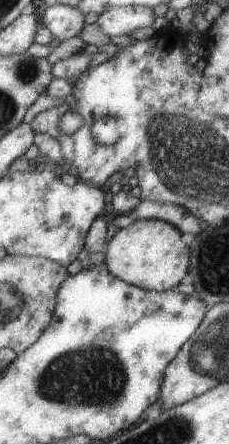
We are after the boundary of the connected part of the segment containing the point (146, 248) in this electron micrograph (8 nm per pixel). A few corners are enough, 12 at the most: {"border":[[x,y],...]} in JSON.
{"border":[[139,219],[107,243],[112,275],[145,290],[180,284],[190,248],[171,223]]}

